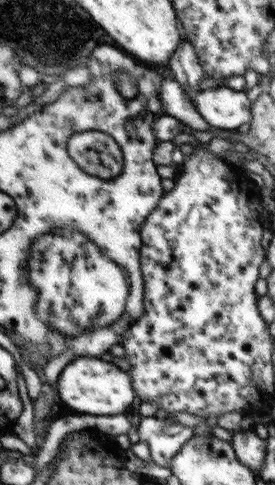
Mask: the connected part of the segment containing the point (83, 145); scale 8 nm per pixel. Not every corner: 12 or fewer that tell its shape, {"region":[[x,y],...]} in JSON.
{"region":[[102,131],[71,135],[70,158],[89,176],[123,169],[120,145]]}

